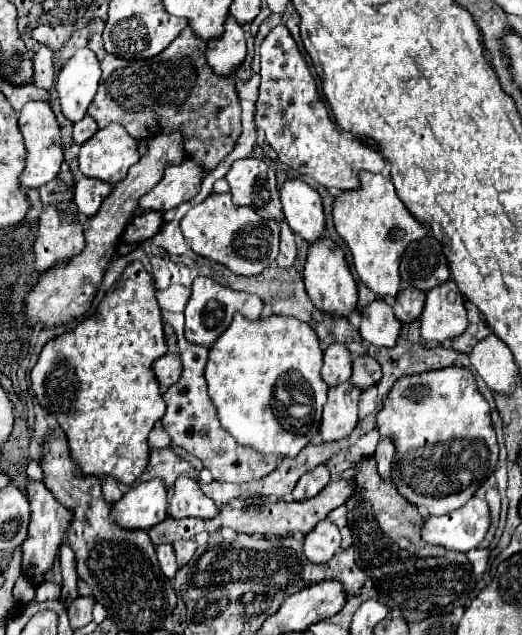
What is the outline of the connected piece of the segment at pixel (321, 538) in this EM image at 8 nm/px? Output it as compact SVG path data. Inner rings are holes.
M323 519L315 525L313 531L309 531L305 535L305 543L303 543L303 555L311 561L311 563L327 563L335 551L340 549L341 534L337 525L331 523L329 519Z

